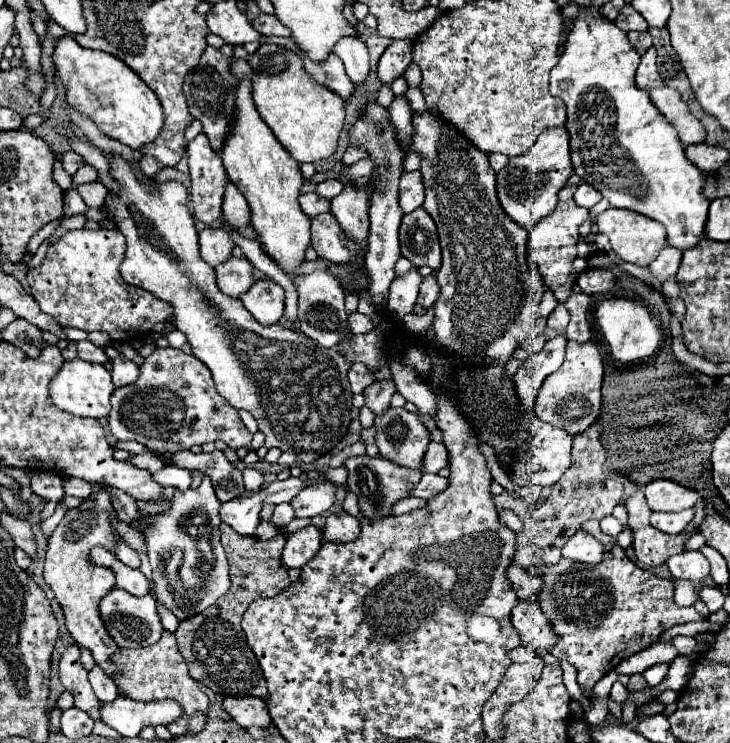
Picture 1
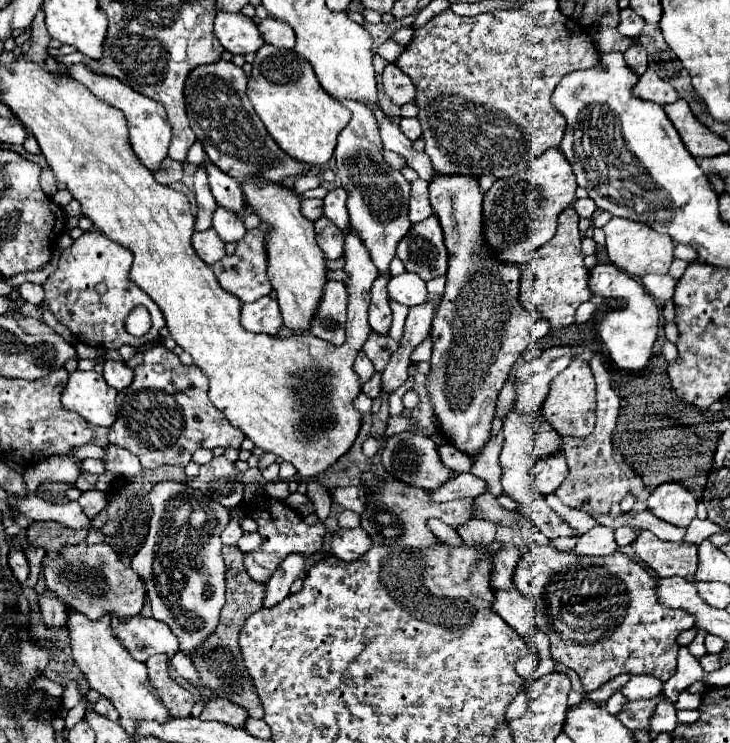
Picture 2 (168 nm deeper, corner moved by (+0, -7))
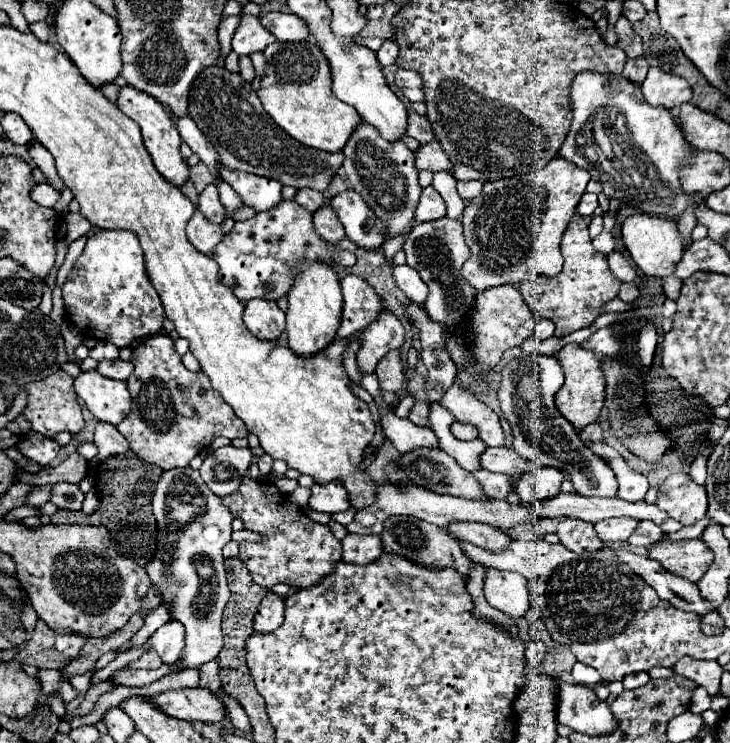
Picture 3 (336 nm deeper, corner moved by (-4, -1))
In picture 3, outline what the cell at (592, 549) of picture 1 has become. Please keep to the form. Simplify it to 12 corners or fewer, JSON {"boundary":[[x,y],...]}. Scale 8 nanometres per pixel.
{"boundary":[[603,519],[595,531],[605,543],[627,541],[639,519]]}

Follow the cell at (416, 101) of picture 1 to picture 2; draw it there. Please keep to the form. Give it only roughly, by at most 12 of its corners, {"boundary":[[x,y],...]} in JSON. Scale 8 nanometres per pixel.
{"boundary":[[405,117],[399,123],[411,141],[421,137],[417,117]]}

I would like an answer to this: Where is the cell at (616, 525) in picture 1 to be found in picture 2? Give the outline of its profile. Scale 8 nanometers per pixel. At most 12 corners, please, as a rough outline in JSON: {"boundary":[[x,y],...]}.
{"boundary":[[631,527],[615,529],[619,547],[635,541],[637,533]]}

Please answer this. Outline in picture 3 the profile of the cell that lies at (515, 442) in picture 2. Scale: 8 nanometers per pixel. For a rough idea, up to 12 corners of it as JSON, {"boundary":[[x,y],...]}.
{"boundary":[[561,519],[557,535],[573,553],[605,543],[591,523]]}

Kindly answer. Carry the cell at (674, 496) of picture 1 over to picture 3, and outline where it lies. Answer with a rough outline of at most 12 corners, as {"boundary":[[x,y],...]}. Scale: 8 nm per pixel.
{"boundary":[[687,473],[659,487],[657,507],[681,525],[707,515],[707,491]]}

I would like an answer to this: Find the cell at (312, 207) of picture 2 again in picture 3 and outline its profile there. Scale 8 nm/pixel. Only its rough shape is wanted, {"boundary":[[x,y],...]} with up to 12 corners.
{"boundary":[[299,189],[293,197],[301,207],[315,213],[323,207],[323,193]]}

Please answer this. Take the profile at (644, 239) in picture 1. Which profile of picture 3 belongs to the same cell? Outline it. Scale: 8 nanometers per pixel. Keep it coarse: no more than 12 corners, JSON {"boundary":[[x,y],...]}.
{"boundary":[[631,215],[623,243],[649,277],[673,275],[683,239],[673,219]]}

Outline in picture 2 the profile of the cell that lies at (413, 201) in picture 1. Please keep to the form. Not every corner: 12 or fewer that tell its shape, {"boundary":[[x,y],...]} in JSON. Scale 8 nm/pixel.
{"boundary":[[427,181],[411,183],[409,219],[419,223],[433,215]]}

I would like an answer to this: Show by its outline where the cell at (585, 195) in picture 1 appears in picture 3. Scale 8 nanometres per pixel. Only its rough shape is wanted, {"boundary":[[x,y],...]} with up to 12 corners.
{"boundary":[[585,193],[577,207],[581,217],[591,217],[597,209],[597,195]]}

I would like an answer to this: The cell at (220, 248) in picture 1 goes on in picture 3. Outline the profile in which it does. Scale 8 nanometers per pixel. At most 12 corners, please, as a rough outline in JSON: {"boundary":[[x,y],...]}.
{"boundary":[[199,209],[187,223],[187,239],[197,251],[211,255],[221,225],[209,223]]}

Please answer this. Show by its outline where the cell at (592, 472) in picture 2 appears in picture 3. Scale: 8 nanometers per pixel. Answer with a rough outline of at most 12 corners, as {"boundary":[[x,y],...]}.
{"boundary":[[599,423],[585,427],[583,441],[603,441],[603,429]]}

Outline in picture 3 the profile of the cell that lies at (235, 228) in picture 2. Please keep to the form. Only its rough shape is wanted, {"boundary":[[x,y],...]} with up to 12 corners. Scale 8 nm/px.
{"boundary":[[219,179],[217,189],[227,217],[243,207],[239,195],[227,181]]}

